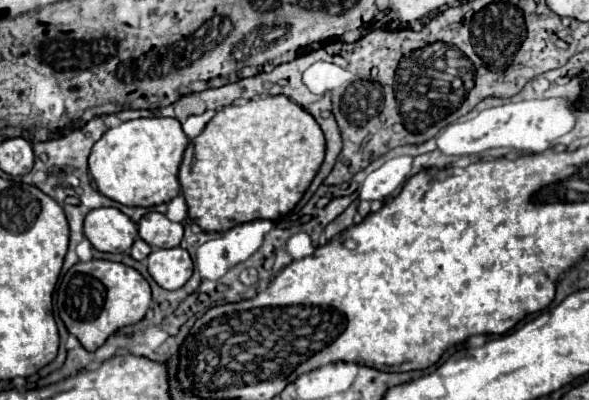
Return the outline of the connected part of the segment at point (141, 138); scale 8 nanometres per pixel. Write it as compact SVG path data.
M149 117L125 121L113 129L107 129L103 137L93 145L89 155L89 173L97 189L123 205L153 207L169 203L179 195L177 171L183 159L183 151L189 145L181 123L173 117Z

